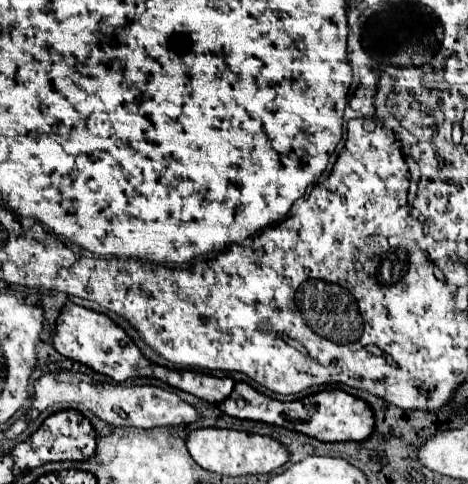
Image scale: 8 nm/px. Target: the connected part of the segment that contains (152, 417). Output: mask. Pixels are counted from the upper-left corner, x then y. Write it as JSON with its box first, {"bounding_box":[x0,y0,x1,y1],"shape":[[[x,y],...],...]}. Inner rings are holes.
{"bounding_box":[34,371,198,427],"shape":[[[76,371],[68,373],[46,373],[42,375],[34,385],[34,397],[38,399],[36,413],[44,411],[46,407],[54,403],[84,403],[92,413],[96,413],[102,421],[110,425],[126,425],[126,427],[162,427],[162,425],[186,425],[198,421],[198,411],[182,401],[176,393],[170,393],[156,385],[110,385],[110,383],[98,383],[92,377]]]}

